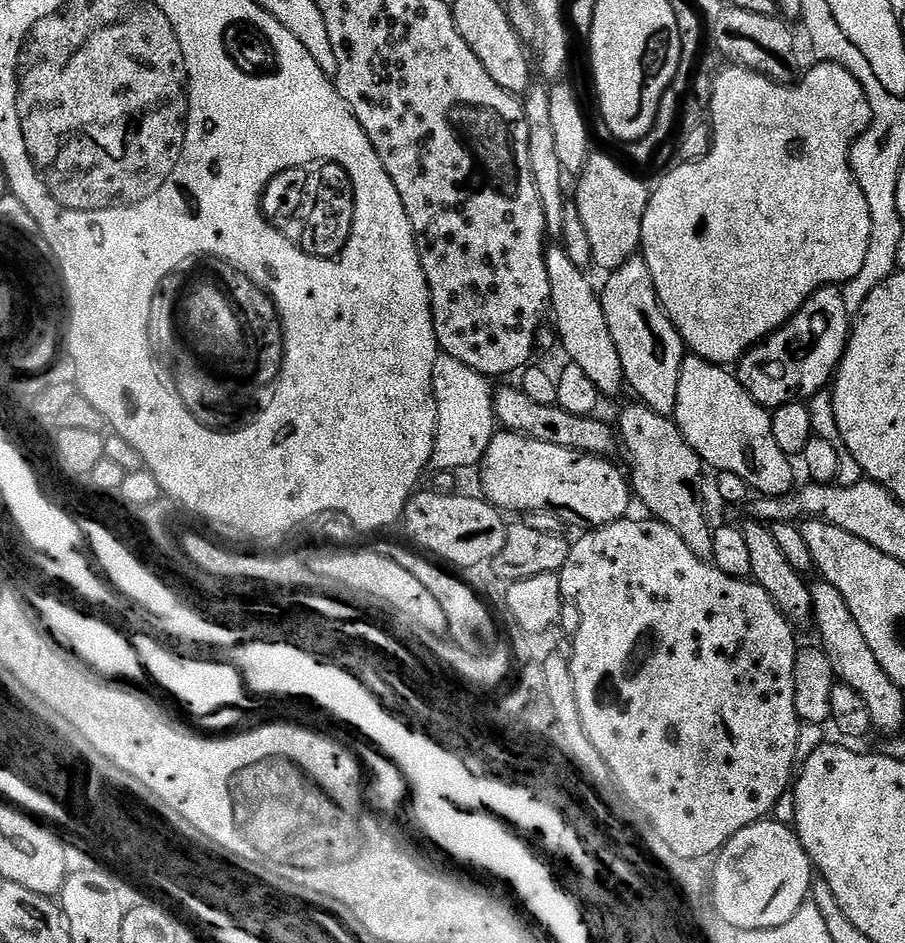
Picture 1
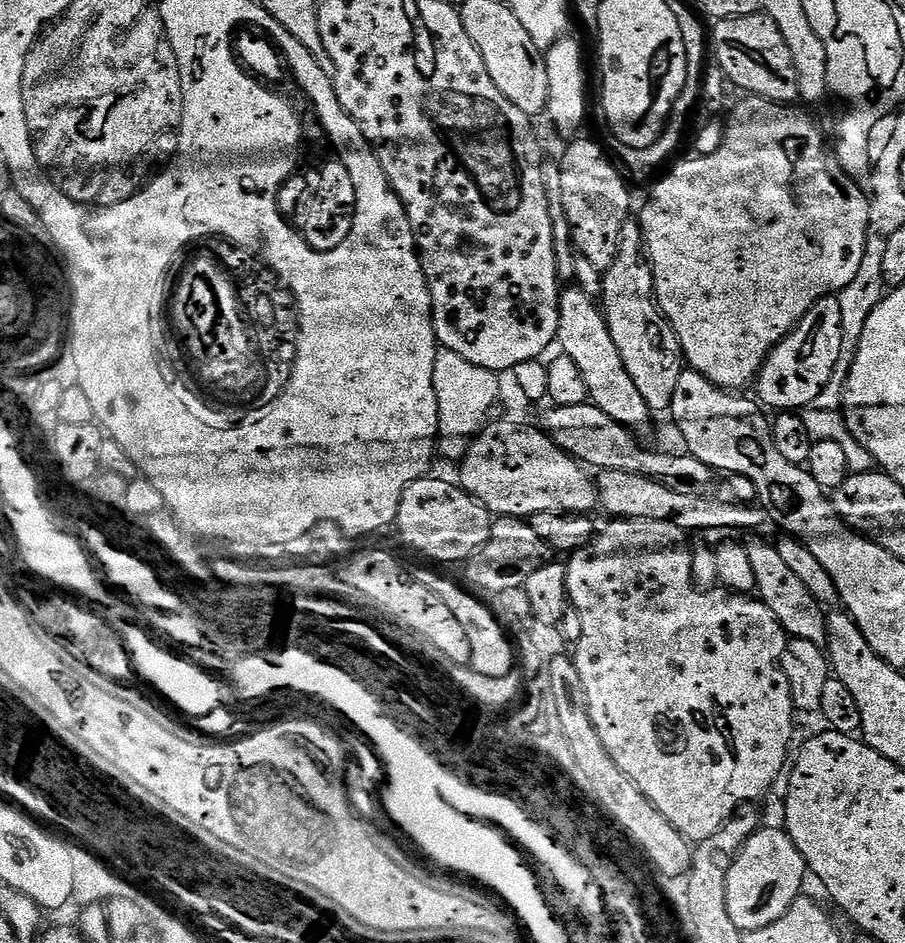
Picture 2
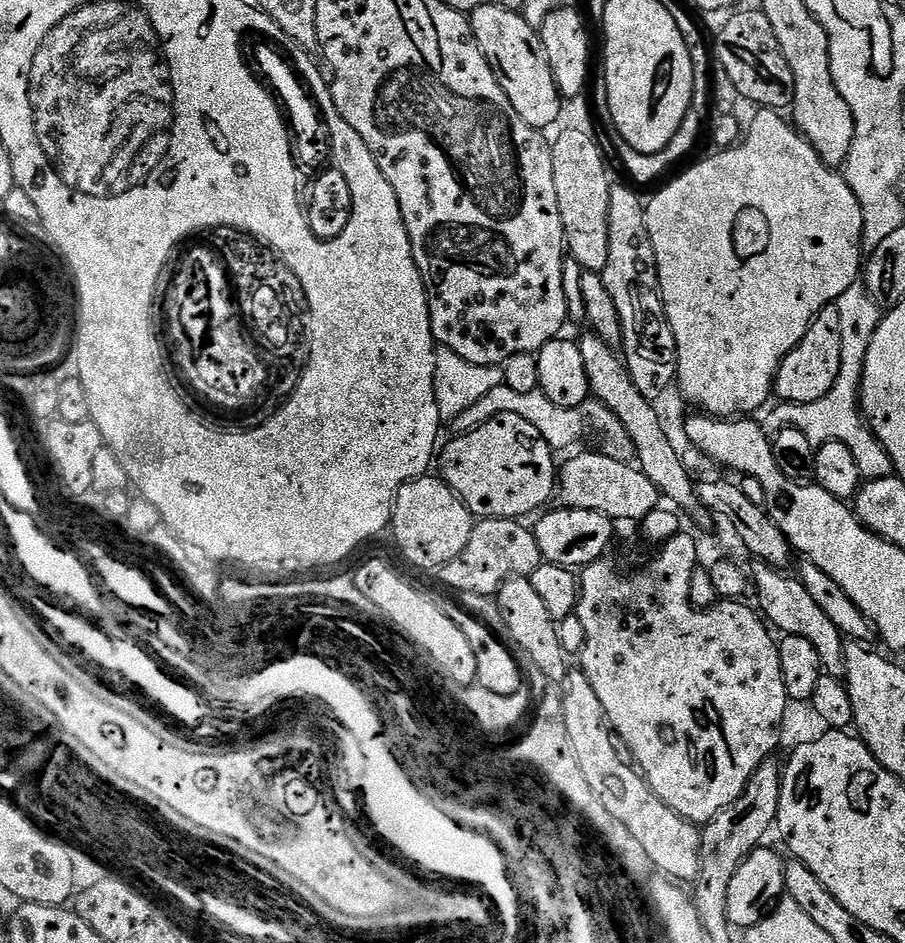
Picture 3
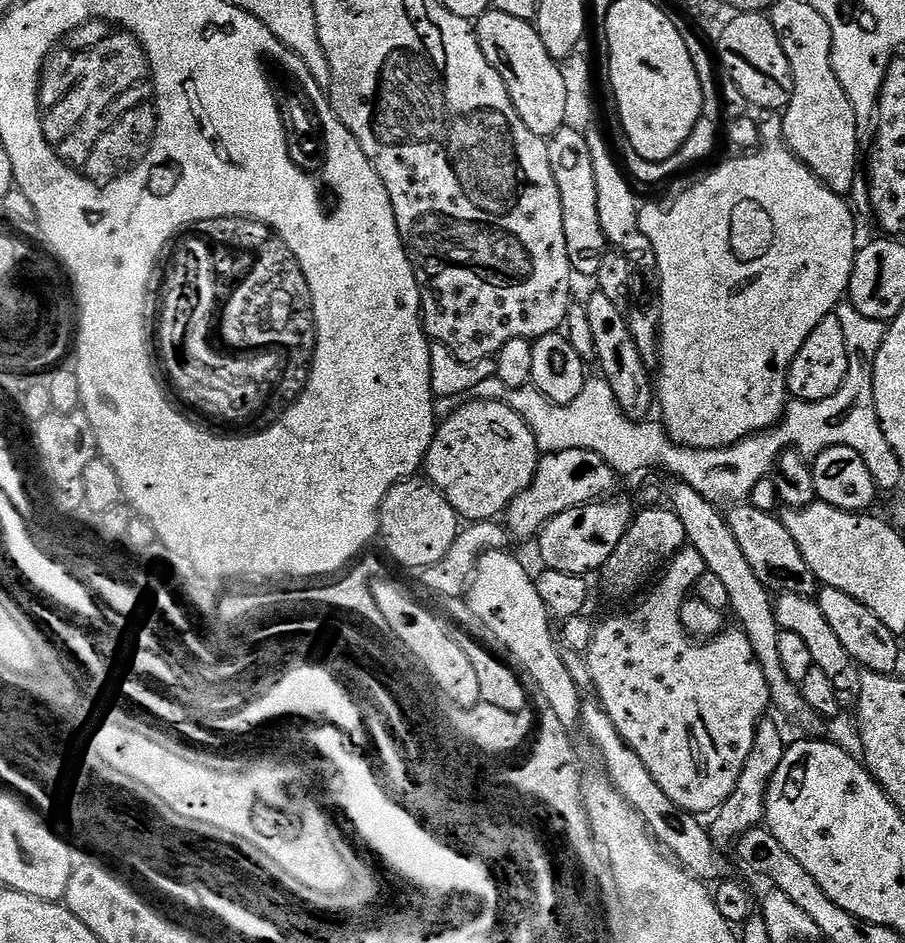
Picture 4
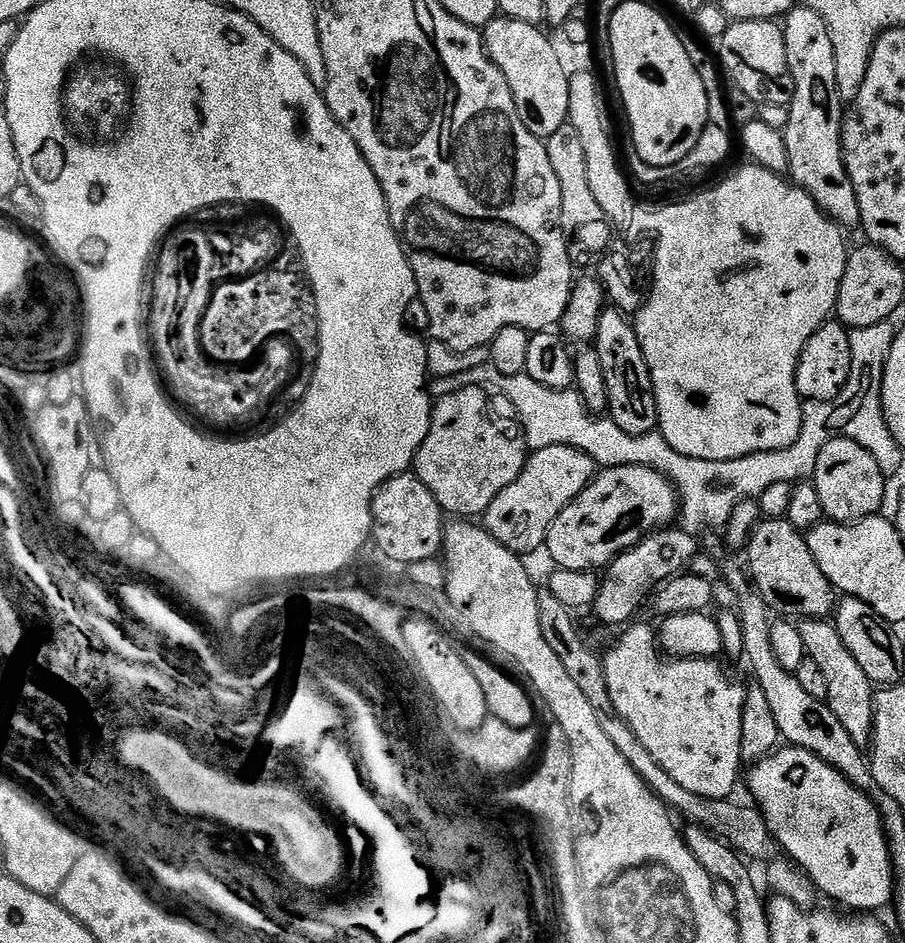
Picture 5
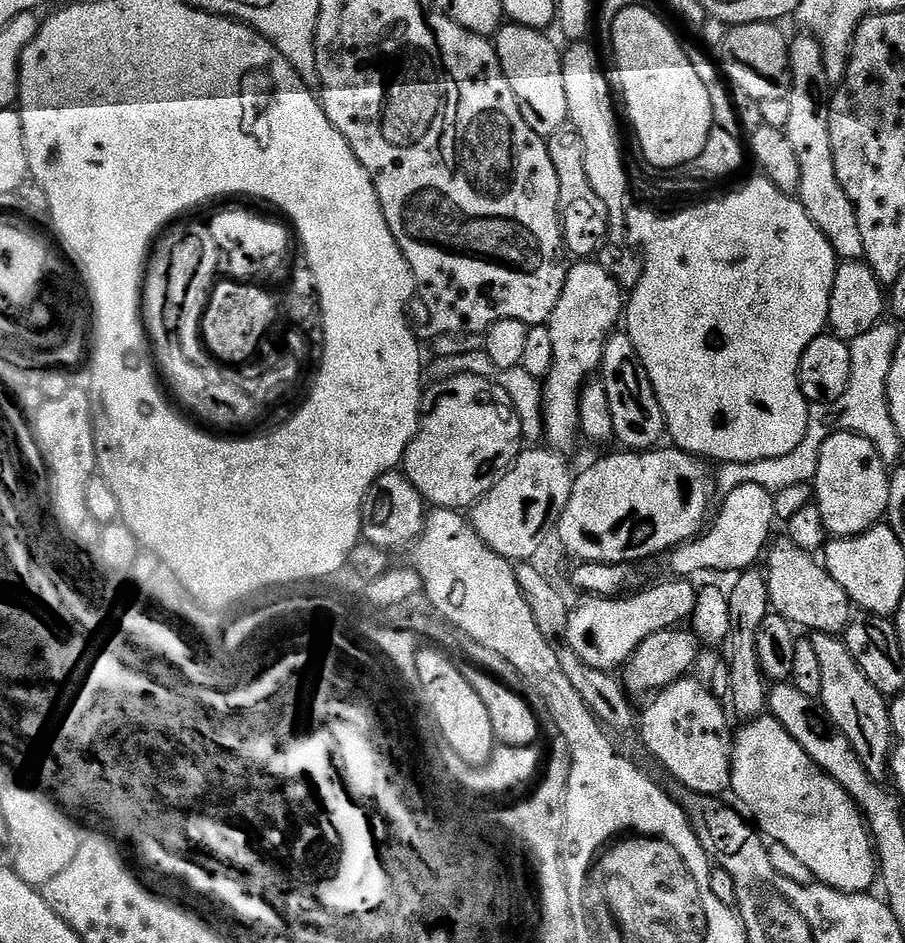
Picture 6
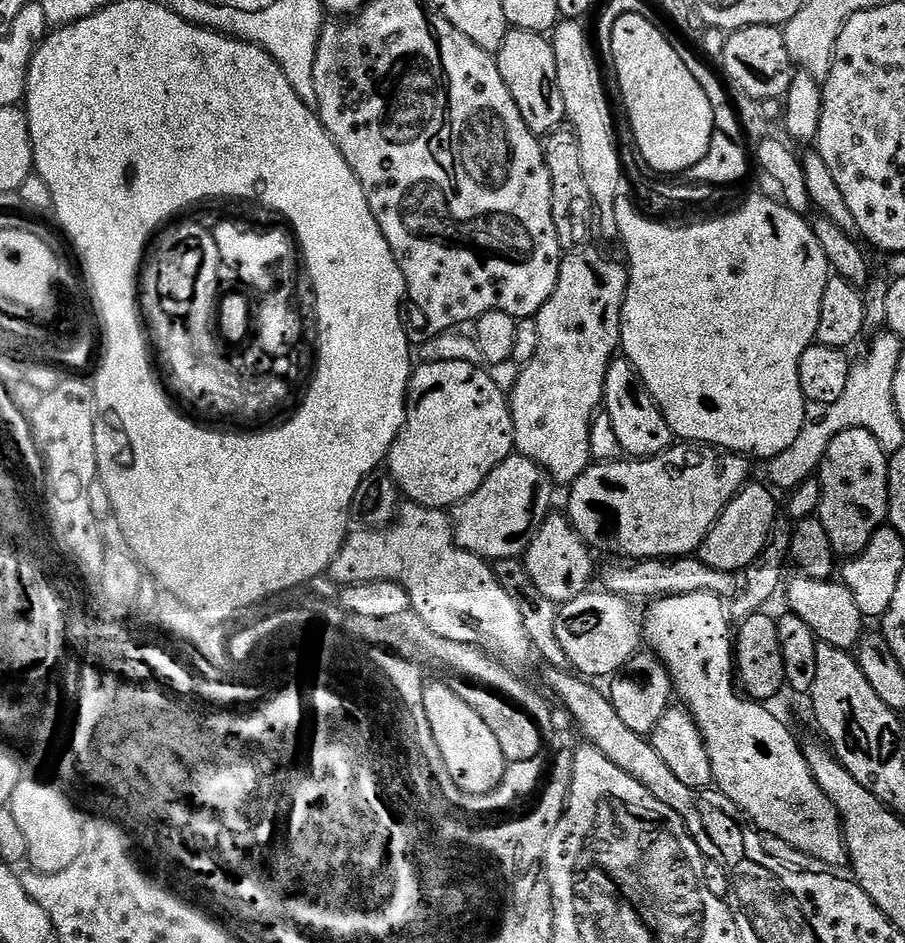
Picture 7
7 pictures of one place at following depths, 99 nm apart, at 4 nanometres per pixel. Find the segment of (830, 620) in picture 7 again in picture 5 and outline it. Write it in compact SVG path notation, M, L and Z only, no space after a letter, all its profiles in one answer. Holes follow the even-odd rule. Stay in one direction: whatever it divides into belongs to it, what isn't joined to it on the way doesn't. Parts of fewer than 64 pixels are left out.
M787 518L761 519L752 531L752 539L746 545L751 583L767 602L773 613L784 618L823 620L835 613L838 593L822 574L822 566L810 554L805 533L800 532ZM752 571L752 576L751 572Z

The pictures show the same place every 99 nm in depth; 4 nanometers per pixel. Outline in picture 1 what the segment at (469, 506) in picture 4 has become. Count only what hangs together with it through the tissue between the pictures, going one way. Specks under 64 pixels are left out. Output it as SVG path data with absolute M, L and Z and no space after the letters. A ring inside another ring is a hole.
M500 430L478 465L479 491L483 499L505 513L546 510L564 522L577 520L580 524L588 524L584 526L589 529L601 528L625 519L629 515L628 503L634 500L625 473L623 476L611 462L602 456Z

